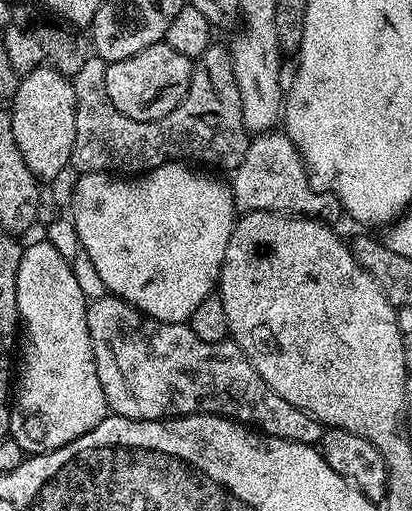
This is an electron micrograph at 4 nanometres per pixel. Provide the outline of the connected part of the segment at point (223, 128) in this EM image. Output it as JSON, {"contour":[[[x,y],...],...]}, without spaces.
{"contour":[[[211,45],[204,53],[202,53],[193,63],[193,72],[191,73],[191,81],[187,93],[183,97],[183,101],[179,101],[179,105],[175,109],[171,109],[171,113],[167,113],[161,119],[155,121],[135,121],[131,117],[127,117],[123,113],[119,113],[119,109],[115,109],[115,105],[111,105],[111,97],[107,97],[107,77],[105,76],[106,62],[104,59],[90,57],[83,65],[83,69],[79,69],[79,73],[71,76],[71,82],[75,89],[75,97],[77,98],[77,112],[75,113],[75,145],[73,152],[69,158],[72,170],[77,170],[77,173],[88,173],[90,171],[99,171],[102,173],[120,173],[122,176],[129,177],[134,173],[144,173],[153,171],[157,167],[162,167],[164,163],[170,161],[180,161],[186,165],[200,165],[205,169],[213,169],[209,167],[218,167],[221,171],[232,173],[236,171],[237,166],[243,161],[243,157],[247,153],[251,142],[250,132],[245,130],[245,122],[243,121],[243,105],[239,101],[239,87],[235,85],[235,73],[231,65],[231,57],[229,56],[228,46]]]}

